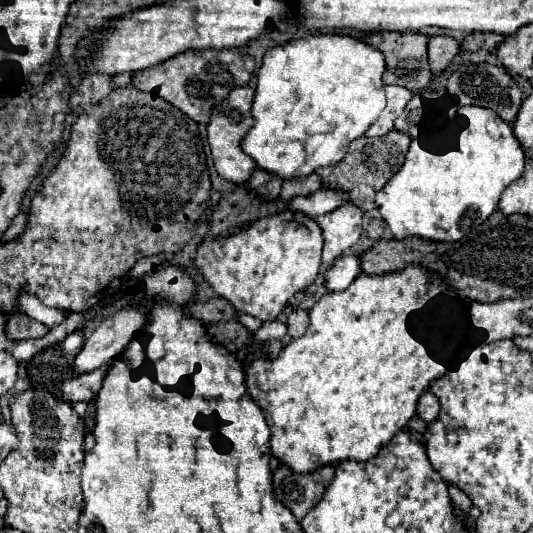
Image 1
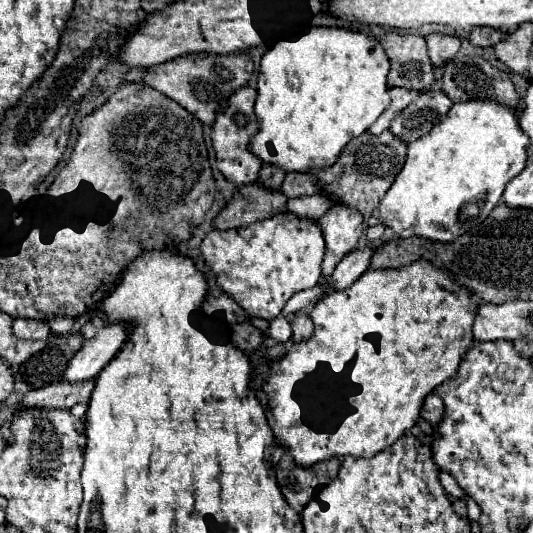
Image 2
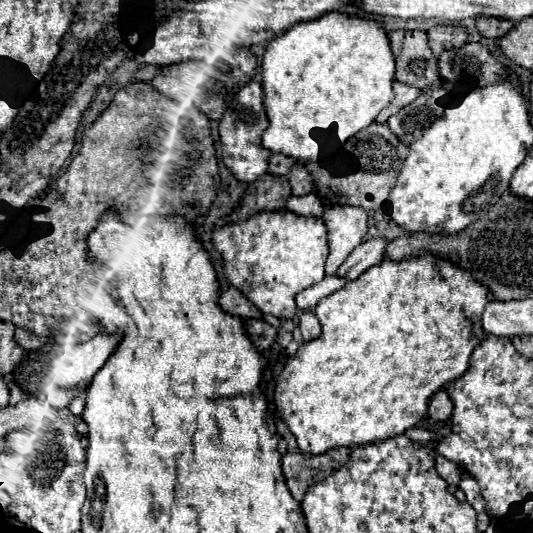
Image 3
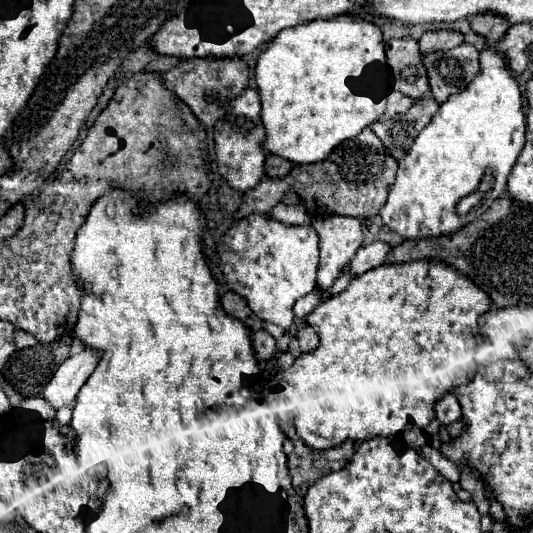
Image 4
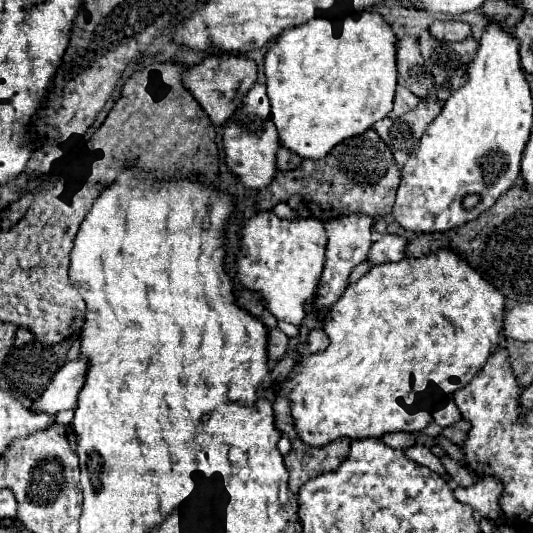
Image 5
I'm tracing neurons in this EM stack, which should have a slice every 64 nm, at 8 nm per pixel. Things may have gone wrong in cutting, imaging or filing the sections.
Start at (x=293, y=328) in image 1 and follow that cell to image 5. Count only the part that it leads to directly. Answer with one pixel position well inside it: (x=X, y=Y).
(x=319, y=342)

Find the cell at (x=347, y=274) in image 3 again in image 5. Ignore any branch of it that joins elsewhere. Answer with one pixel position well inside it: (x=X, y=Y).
(x=391, y=248)

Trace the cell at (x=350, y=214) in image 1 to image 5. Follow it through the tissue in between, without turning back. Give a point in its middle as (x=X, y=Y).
(x=349, y=239)

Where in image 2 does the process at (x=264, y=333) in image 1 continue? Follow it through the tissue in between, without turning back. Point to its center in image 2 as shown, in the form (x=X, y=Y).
(x=280, y=329)

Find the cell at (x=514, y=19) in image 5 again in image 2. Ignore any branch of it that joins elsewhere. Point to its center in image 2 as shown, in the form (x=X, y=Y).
(x=485, y=37)

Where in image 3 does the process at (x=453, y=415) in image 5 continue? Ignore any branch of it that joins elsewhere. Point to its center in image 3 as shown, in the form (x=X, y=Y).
(x=441, y=408)

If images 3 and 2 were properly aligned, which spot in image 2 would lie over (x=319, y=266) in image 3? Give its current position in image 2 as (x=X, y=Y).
(x=316, y=271)

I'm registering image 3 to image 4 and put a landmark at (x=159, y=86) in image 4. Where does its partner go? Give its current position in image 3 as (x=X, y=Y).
(x=163, y=89)

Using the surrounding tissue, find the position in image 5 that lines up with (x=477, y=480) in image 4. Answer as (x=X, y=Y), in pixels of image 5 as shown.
(x=471, y=482)

